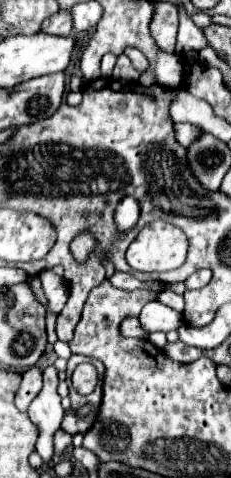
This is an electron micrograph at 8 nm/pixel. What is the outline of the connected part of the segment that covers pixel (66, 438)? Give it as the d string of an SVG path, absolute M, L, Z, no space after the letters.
M59 429L59 431L55 433L53 441L55 441L55 455L61 455L61 453L65 453L65 449L71 445L71 435L67 435L67 433L63 433L63 431Z

